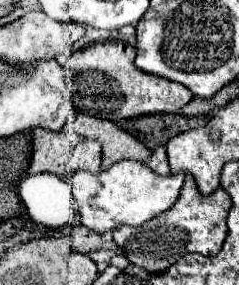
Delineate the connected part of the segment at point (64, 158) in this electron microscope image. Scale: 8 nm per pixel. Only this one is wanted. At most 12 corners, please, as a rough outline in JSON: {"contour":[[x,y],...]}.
{"contour":[[32,131],[30,175],[100,171],[98,141]]}

